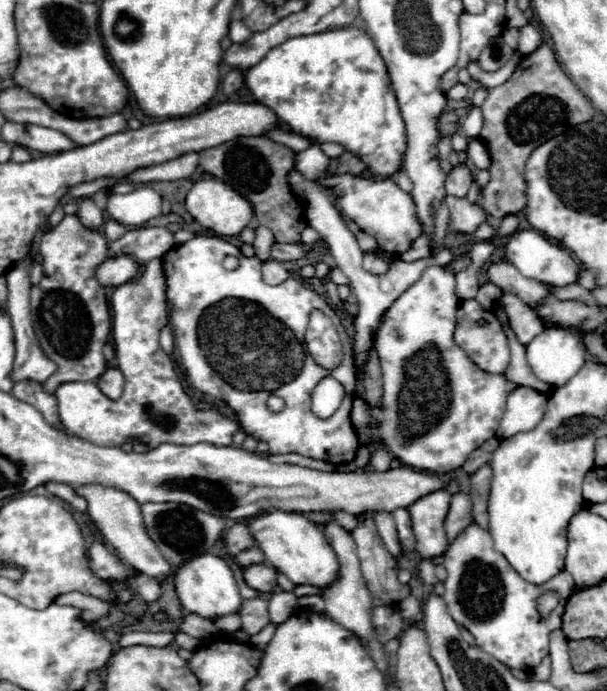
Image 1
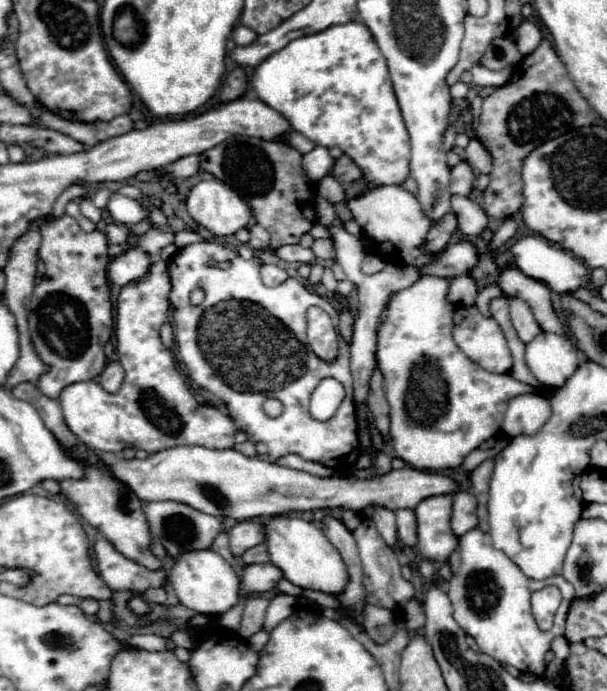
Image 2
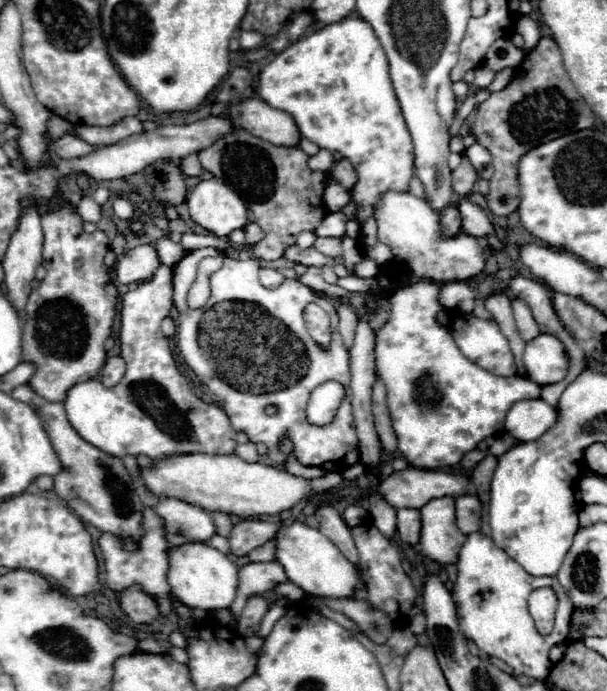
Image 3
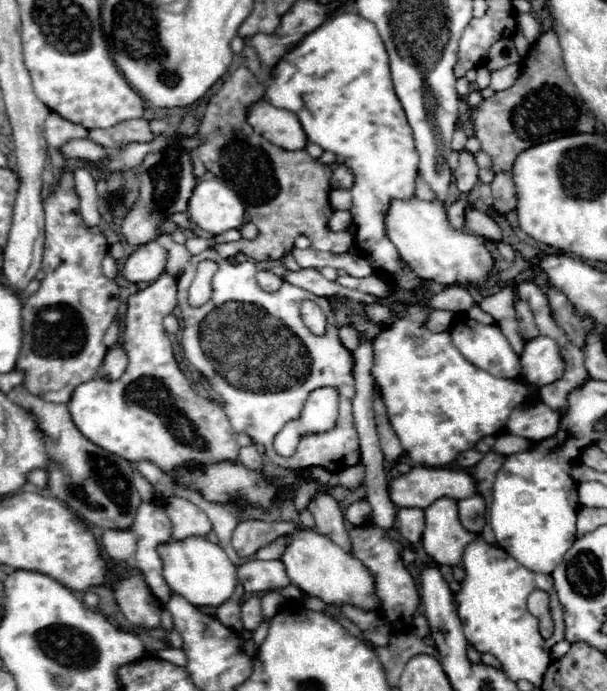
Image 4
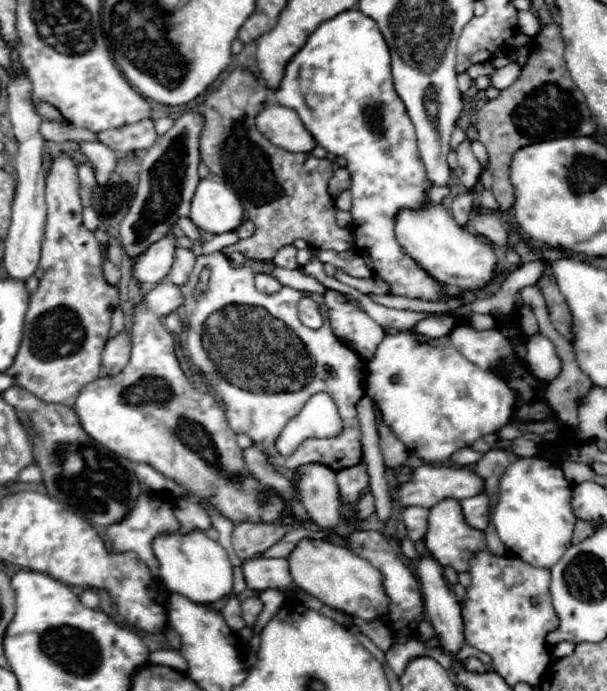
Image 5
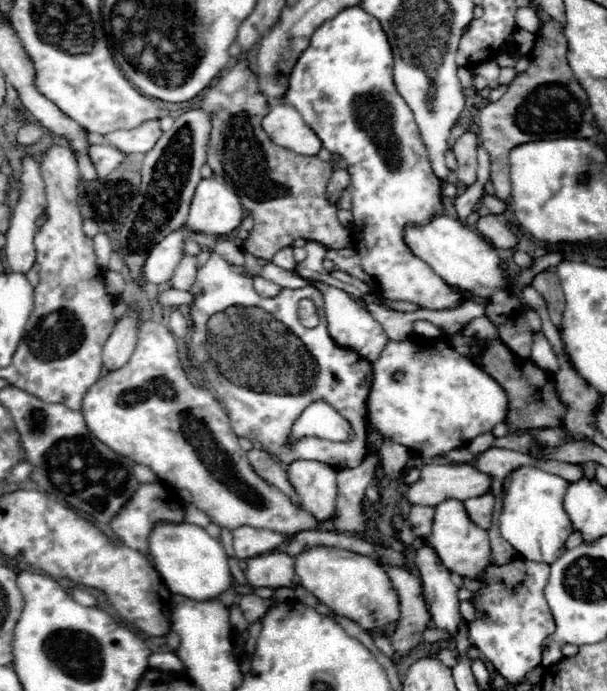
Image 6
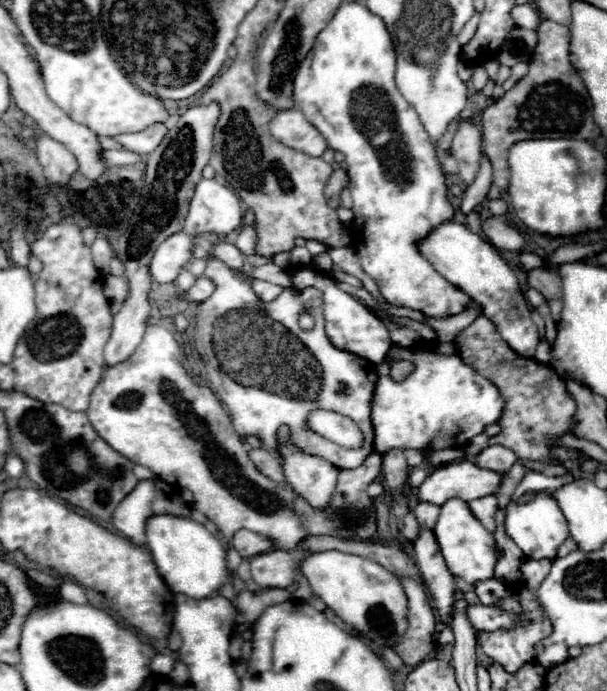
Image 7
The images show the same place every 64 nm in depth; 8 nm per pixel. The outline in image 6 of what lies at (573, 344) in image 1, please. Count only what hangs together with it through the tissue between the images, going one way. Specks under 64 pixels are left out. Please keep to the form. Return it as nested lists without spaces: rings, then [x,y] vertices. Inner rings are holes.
[[[534,334],[534,344],[532,344],[532,362],[538,366],[544,366],[544,370],[552,370],[552,374],[558,370],[558,358],[550,346],[550,342],[544,338],[544,334]]]

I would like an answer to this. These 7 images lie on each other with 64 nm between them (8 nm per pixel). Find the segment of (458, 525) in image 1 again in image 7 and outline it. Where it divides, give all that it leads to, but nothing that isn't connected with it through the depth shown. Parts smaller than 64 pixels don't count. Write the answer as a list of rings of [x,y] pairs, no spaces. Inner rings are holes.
[[[484,496],[484,498],[472,500],[472,502],[470,502],[470,510],[472,510],[474,516],[484,524],[484,528],[488,528],[490,532],[494,532],[494,528],[496,528],[494,516],[496,516],[496,510],[498,510],[498,500],[496,500],[496,496]]]

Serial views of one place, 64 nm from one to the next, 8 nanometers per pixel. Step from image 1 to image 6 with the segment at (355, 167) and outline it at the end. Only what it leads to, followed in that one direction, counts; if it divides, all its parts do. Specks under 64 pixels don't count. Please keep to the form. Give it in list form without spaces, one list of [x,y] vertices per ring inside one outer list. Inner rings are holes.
[[[336,170],[328,182],[328,200],[336,204],[340,200],[342,190],[350,184],[350,174],[346,170]]]

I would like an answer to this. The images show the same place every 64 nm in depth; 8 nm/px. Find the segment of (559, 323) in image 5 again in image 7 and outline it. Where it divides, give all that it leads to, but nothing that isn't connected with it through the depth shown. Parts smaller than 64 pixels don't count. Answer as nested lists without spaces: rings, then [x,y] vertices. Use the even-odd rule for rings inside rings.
[[[534,268],[528,272],[528,286],[536,288],[538,292],[544,294],[544,298],[548,300],[552,318],[558,320],[560,310],[562,310],[562,280],[560,280],[560,276],[546,268]]]

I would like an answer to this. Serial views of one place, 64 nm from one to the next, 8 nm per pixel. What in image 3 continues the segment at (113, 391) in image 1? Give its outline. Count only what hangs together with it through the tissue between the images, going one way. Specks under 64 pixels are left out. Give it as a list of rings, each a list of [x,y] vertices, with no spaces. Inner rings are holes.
[[[110,356],[100,372],[100,382],[104,386],[116,386],[116,382],[122,380],[124,376],[124,370],[126,370],[126,364],[124,364],[124,358],[122,356]]]

